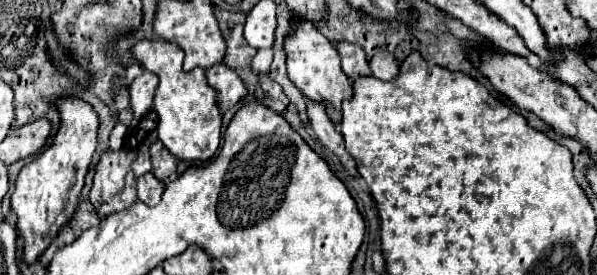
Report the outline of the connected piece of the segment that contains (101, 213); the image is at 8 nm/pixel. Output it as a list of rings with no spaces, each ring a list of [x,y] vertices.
[[[133,150],[103,152],[89,194],[99,218],[127,210],[137,202],[135,174],[131,170],[135,156]]]

